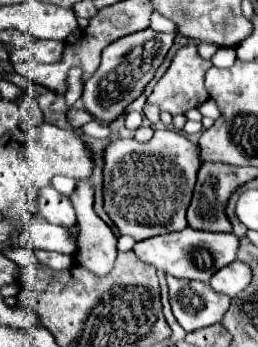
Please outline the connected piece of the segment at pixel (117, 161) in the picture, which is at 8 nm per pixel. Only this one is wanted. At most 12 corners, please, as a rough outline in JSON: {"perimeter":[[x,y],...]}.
{"perimeter":[[174,130],[104,152],[120,234],[186,228],[202,160]]}

